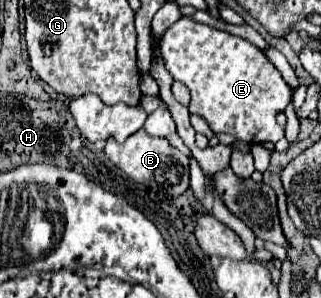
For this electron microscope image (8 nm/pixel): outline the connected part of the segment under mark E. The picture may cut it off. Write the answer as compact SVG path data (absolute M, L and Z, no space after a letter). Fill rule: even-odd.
M182 17L166 31L160 49L174 81L184 83L192 93L190 113L202 115L214 133L230 133L244 143L276 143L284 137L276 115L288 107L292 91L258 47Z

